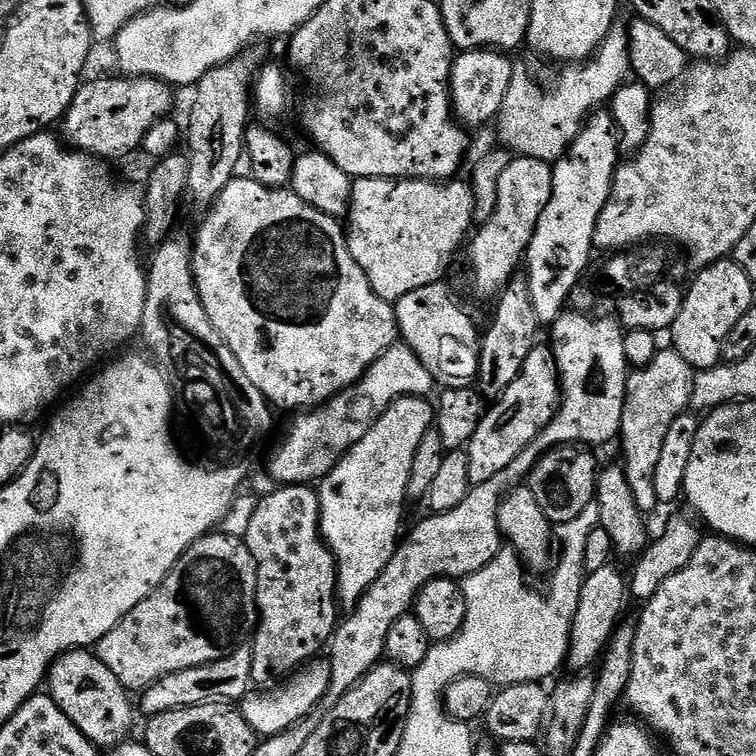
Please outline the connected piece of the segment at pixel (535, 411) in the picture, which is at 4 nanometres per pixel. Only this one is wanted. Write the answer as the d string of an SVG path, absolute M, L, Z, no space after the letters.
M534 346L522 370L502 395L495 397L496 404L485 411L474 438L466 449L470 462L470 482L473 486L490 482L494 474L502 474L536 440L536 435L552 420L560 403L560 378L556 375L556 361L552 358L551 347Z

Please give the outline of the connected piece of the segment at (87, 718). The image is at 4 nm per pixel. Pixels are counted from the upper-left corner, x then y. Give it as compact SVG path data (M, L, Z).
M73 649L65 652L49 668L46 680L52 700L92 744L102 750L111 750L129 737L127 734L136 715L131 695L93 651Z

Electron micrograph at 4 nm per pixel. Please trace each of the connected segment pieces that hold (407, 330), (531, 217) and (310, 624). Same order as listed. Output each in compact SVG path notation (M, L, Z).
M446 284L422 286L422 290L414 290L395 301L396 327L403 343L418 354L422 366L430 370L441 389L467 388L478 374L482 336L478 328L476 332L475 322L456 305Z
M529 156L513 157L498 180L495 210L470 246L470 270L477 292L495 297L515 276L533 238L538 218L553 192L553 165Z
M306 484L276 486L268 496L257 499L254 518L250 518L250 527L242 539L256 563L258 623L250 640L252 683L257 689L267 690L291 676L309 660L319 657L336 631L336 560L320 532L319 491Z

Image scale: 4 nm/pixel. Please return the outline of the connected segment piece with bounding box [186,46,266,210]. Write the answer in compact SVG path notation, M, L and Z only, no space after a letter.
M249 46L240 55L228 60L224 64L219 64L217 68L209 68L203 78L194 85L196 97L192 100L192 109L188 112L188 124L186 120L186 144L188 140L188 186L187 195L201 210L207 209L216 203L222 190L237 175L236 163L241 163L244 151L244 129L250 123L248 108L250 112L250 97L254 92L254 81L265 63L266 57L260 46Z

